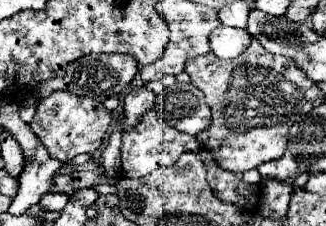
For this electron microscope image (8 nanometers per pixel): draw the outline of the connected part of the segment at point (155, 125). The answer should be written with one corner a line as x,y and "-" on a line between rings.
149,110
143,120
123,136
123,146
121,146
121,168
123,168
123,176
125,178
141,178
161,166
171,166
177,162
177,158
183,152
197,152
197,148
201,148
197,144
195,136
189,136
185,132
179,132
177,128
173,128
171,124
167,124
165,120
161,120
157,116
155,110

